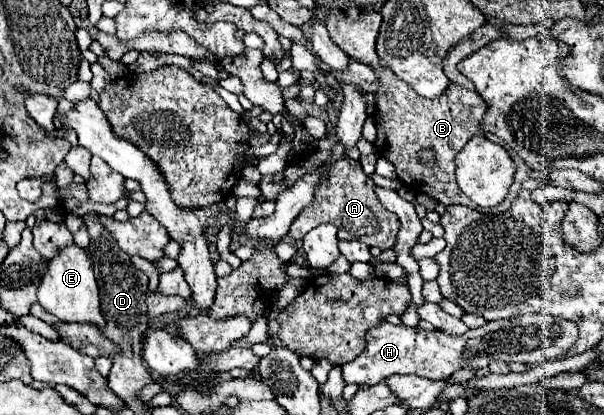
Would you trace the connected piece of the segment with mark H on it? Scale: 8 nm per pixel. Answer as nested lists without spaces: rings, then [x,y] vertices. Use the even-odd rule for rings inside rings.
[[[549,313],[521,315],[505,321],[487,321],[479,329],[471,329],[459,337],[443,333],[439,329],[425,331],[421,327],[405,327],[379,323],[367,331],[367,345],[361,355],[343,367],[345,383],[375,385],[389,375],[421,375],[425,379],[447,379],[461,367],[479,369],[489,361],[501,359],[505,363],[519,361],[525,365],[541,365],[561,359],[579,339],[579,327],[575,321],[555,317]]]

